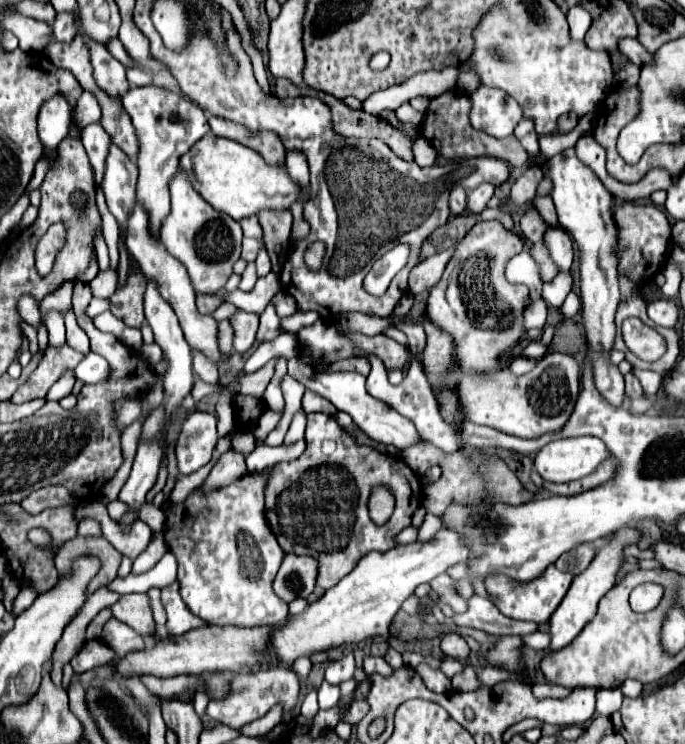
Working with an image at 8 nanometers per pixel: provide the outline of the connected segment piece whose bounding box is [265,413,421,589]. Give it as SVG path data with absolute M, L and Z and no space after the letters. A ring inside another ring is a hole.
M309 413L307 429L305 429L305 451L283 465L277 465L273 477L265 489L267 507L279 515L279 523L283 533L293 541L293 549L297 555L311 555L319 561L319 577L317 585L329 589L337 585L369 551L389 551L397 547L395 537L401 529L411 523L413 511L421 505L421 477L413 473L413 469L401 459L379 453L367 445L359 445L355 435L339 427L333 415L325 413ZM373 485L389 485L395 495L395 511L385 525L375 525L367 513L367 499Z

